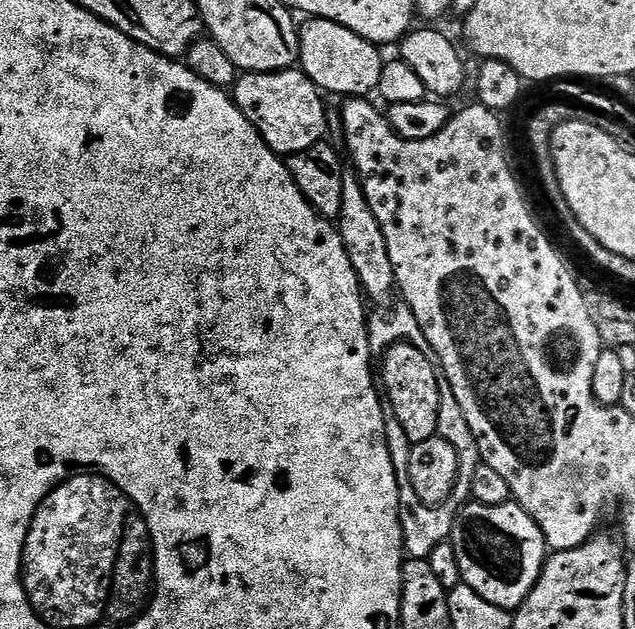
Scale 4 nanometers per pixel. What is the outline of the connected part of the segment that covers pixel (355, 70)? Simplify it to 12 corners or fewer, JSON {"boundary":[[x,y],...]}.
{"boundary":[[323,17],[298,30],[300,68],[323,94],[366,99],[383,50]]}

